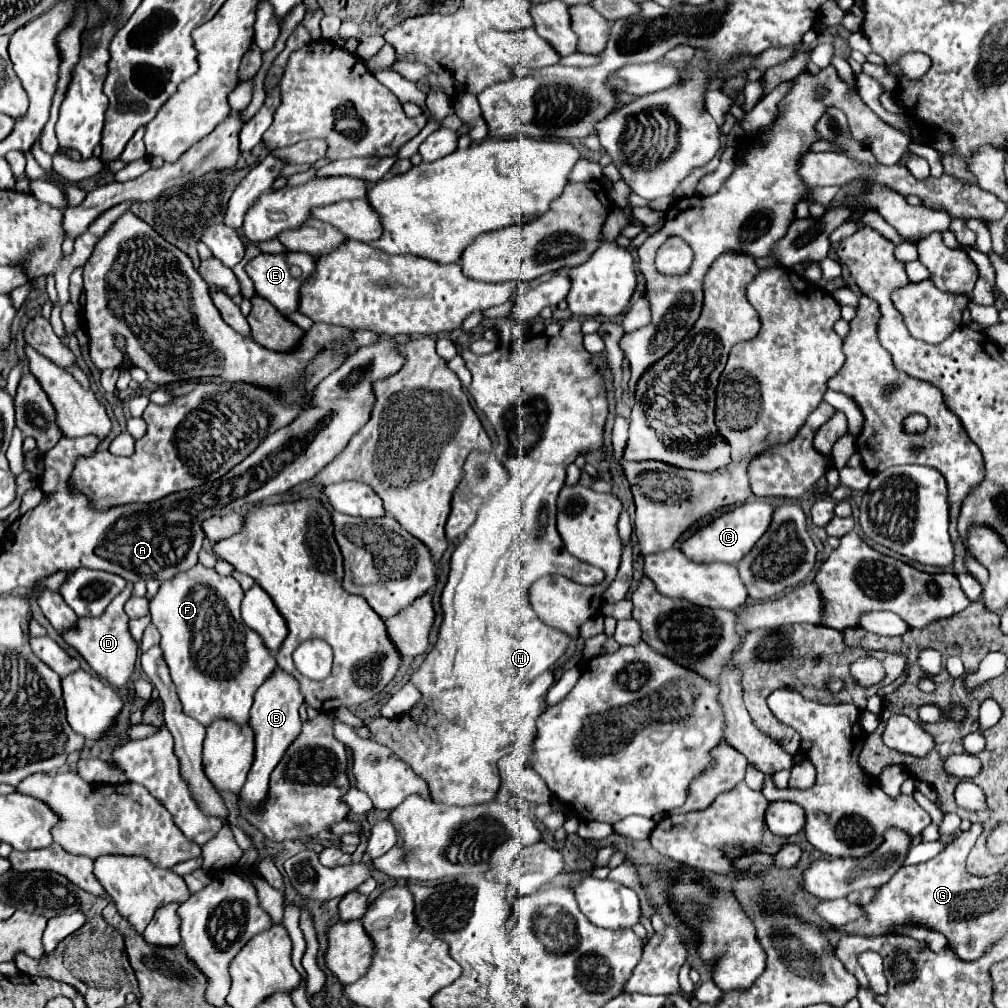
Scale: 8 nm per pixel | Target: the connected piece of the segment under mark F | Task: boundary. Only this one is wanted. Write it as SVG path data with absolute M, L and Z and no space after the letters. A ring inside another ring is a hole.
M197 563L191 567L191 571L183 571L183 575L175 575L175 579L163 581L157 595L149 601L151 621L161 633L161 649L171 669L183 711L205 727L219 717L233 719L239 725L247 723L255 691L277 667L273 653L263 647L263 639L259 639L259 635L243 623L241 599L243 589L231 575L217 575L215 569L207 569Z

